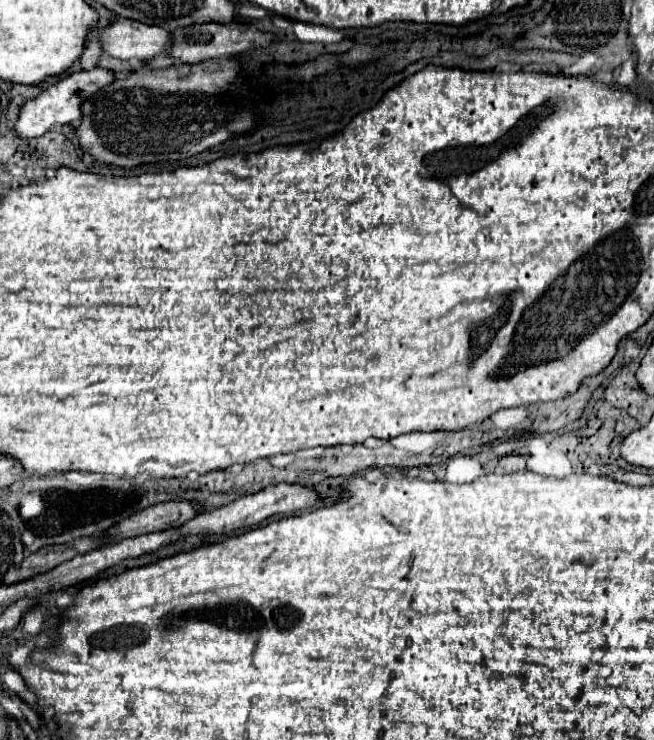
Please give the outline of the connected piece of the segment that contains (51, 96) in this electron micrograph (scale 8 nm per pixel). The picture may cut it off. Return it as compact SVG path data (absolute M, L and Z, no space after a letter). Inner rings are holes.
M94 67L90 71L76 71L76 73L60 77L56 83L46 85L40 95L36 95L34 99L28 99L22 105L18 121L14 125L16 135L22 137L22 139L34 139L34 137L40 137L46 131L50 131L50 127L54 127L54 125L74 125L74 123L78 123L82 119L82 111L80 111L82 103L88 97L92 97L98 89L102 89L104 85L108 85L112 81L114 81L112 71L100 69L100 67Z

